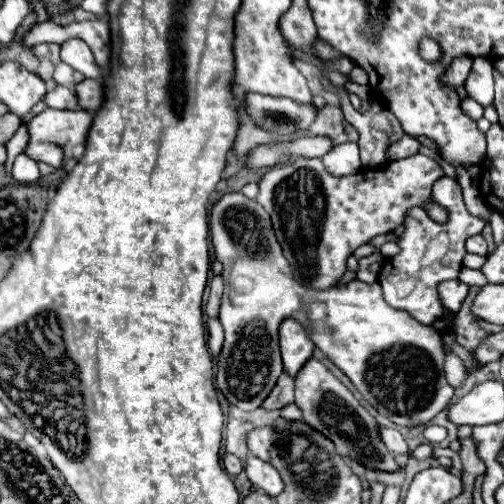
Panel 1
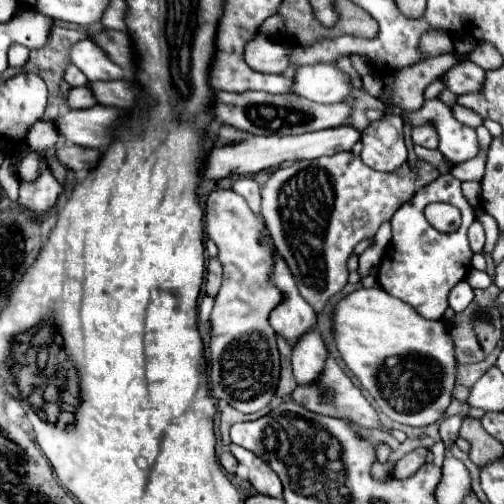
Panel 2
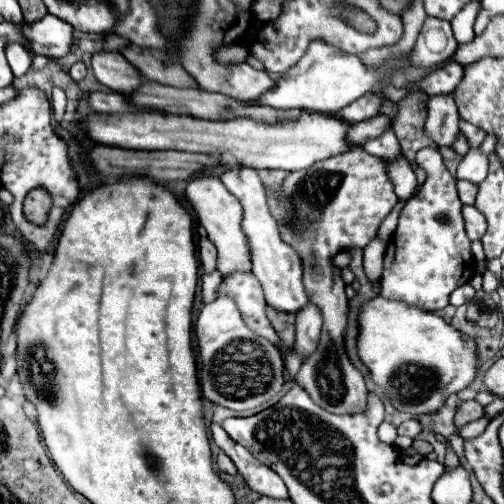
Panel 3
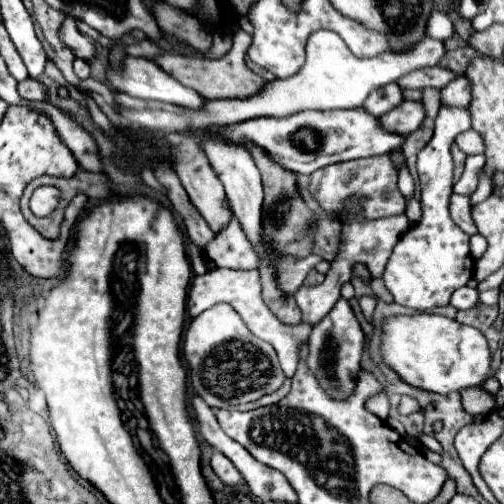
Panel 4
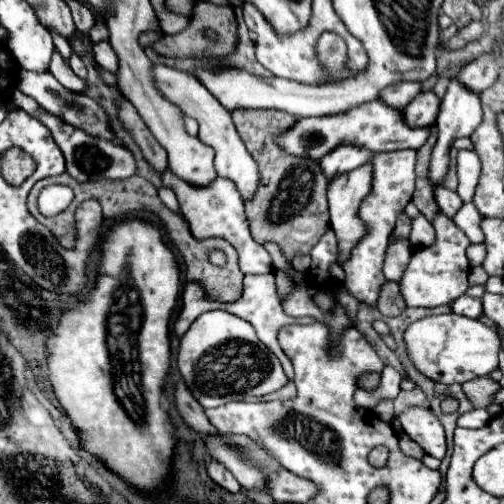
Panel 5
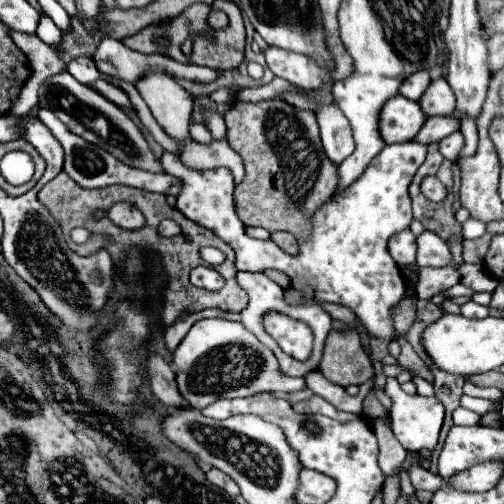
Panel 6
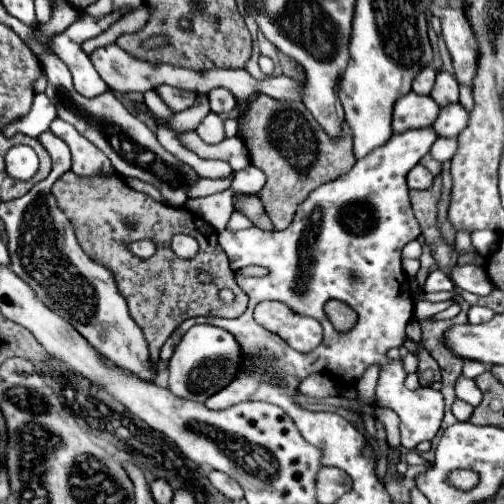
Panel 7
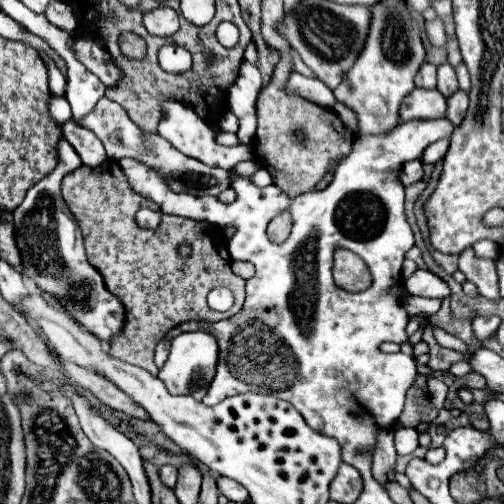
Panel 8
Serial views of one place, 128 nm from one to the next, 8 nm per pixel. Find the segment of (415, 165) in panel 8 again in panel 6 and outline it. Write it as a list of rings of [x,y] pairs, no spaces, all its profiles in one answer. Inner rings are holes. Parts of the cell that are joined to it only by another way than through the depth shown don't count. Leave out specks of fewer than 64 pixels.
[[[426,176],[422,180],[422,184],[420,184],[420,190],[432,202],[440,202],[440,200],[446,198],[446,188],[444,188],[444,184],[436,176]]]

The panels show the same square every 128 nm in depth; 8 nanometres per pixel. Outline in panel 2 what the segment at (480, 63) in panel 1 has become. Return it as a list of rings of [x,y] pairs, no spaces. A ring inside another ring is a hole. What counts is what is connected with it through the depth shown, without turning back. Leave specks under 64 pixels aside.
[[[464,60],[442,75],[441,80],[445,84],[446,90],[460,96],[460,94],[476,92],[482,86],[484,70],[476,64],[472,64],[470,60]]]

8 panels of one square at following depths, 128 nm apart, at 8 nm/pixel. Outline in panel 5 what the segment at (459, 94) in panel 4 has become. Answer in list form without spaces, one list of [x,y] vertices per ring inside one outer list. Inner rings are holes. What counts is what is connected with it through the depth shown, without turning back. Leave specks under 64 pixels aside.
[[[480,54],[476,60],[468,62],[458,78],[462,84],[466,84],[470,90],[476,90],[476,92],[482,92],[486,90],[488,86],[492,86],[496,82],[496,76],[500,72],[500,66],[494,58],[494,54]]]

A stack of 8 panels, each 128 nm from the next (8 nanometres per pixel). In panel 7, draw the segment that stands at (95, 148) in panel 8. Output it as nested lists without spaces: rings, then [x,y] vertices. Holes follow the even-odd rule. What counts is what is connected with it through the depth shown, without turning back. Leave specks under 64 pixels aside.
[[[56,118],[50,124],[50,130],[70,146],[72,172],[76,172],[78,176],[114,174],[114,168],[110,160],[104,156],[104,152],[100,152],[100,148],[96,148],[90,140],[84,140],[84,136],[80,136],[80,132],[76,132],[76,128],[72,128],[68,122]]]

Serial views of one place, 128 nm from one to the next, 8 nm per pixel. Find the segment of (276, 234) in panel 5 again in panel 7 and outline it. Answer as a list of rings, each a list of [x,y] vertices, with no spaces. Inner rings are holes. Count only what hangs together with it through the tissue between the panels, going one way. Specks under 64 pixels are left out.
[[[258,94],[250,102],[242,126],[244,144],[250,152],[250,162],[268,178],[258,196],[274,224],[274,230],[286,230],[298,204],[314,188],[348,172],[356,162],[352,152],[352,130],[346,122],[342,128],[344,132],[340,132],[340,140],[332,140],[302,102],[274,100],[266,94]]]

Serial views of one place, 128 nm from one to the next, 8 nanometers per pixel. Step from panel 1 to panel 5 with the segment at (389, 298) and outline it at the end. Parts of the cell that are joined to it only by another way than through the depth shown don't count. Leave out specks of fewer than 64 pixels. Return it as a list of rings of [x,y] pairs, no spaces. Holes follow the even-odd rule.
[[[452,78],[450,80],[450,86],[442,98],[442,106],[440,106],[440,114],[436,118],[436,128],[438,128],[438,142],[434,146],[434,152],[432,152],[432,162],[430,162],[430,180],[432,184],[436,186],[446,170],[448,170],[448,152],[450,152],[450,146],[454,142],[454,138],[460,138],[460,136],[470,136],[478,124],[482,120],[482,104],[480,104],[480,96],[478,92],[466,88],[458,78]],[[438,214],[432,224],[436,230],[436,244],[430,248],[416,248],[412,254],[412,260],[400,280],[400,292],[402,292],[408,306],[434,308],[434,306],[450,304],[458,296],[462,296],[468,288],[466,278],[470,272],[470,264],[466,258],[466,248],[470,246],[470,240],[444,214]]]

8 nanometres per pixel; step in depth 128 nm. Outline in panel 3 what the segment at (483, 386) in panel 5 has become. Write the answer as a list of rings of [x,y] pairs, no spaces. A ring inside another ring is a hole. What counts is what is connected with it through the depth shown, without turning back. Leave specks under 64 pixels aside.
[[[466,400],[456,412],[456,426],[462,428],[466,422],[472,422],[480,416],[484,416],[484,406],[480,406],[478,400]]]

